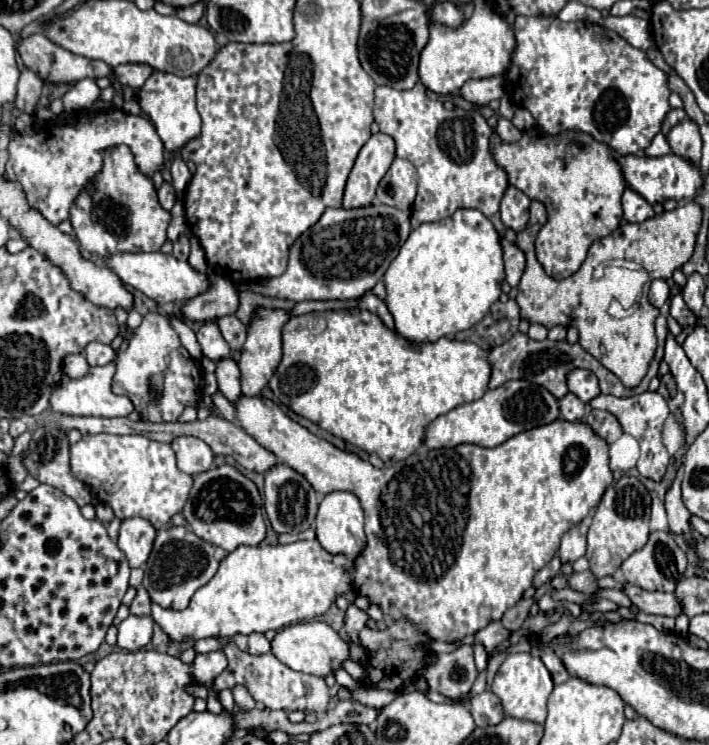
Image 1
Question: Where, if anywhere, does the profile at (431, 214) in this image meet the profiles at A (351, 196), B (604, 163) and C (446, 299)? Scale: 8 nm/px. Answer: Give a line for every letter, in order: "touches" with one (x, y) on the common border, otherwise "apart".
A: touches (392, 139)
B: touches (495, 161)
C: touches (452, 214)

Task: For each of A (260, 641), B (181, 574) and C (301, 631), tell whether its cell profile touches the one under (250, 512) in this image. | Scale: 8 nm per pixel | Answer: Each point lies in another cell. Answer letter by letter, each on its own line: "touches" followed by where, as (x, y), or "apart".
A: apart
B: touches (200, 537)
C: apart

